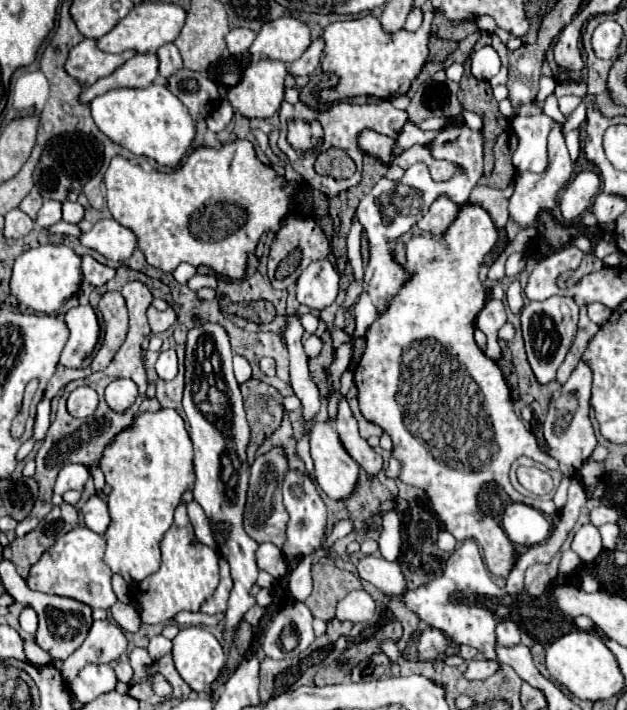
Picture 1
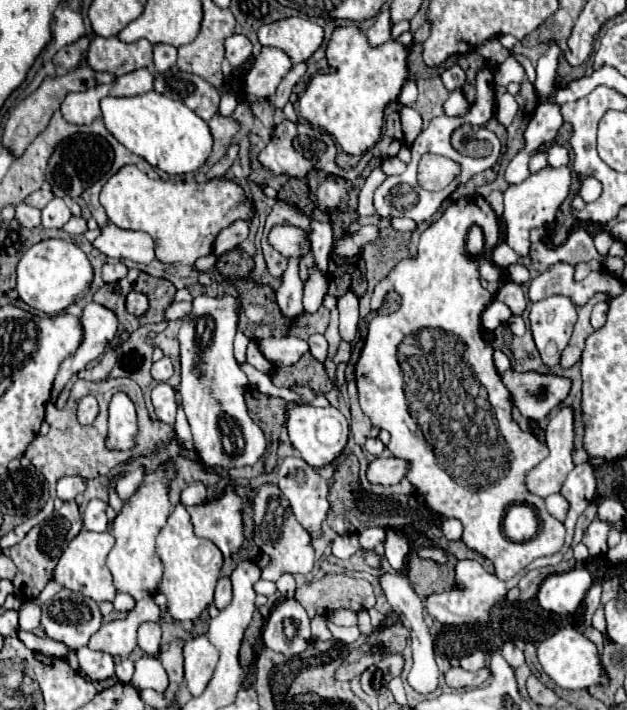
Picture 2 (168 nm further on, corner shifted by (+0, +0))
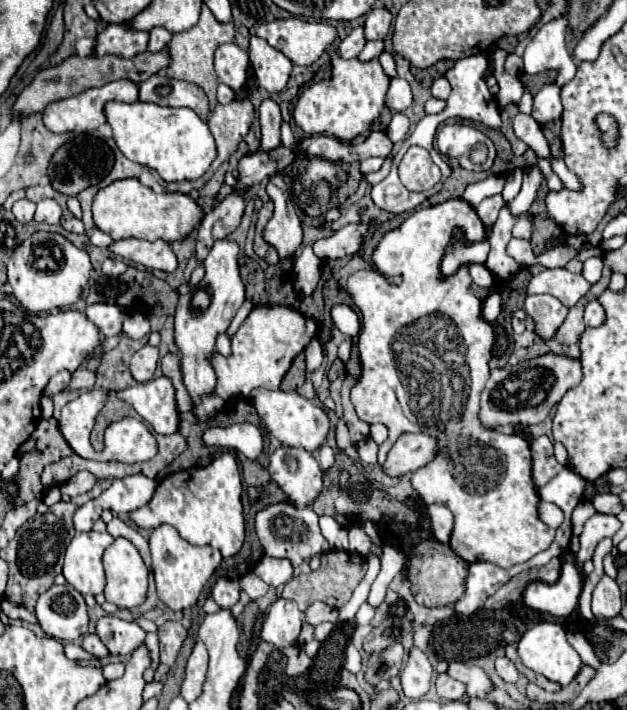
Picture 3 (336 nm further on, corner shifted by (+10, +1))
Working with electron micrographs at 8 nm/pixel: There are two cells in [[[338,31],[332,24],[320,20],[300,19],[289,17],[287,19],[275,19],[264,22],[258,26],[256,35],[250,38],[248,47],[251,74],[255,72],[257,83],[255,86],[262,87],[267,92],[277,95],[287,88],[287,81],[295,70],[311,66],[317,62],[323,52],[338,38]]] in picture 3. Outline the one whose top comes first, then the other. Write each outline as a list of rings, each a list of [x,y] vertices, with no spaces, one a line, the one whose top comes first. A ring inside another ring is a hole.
[[[295,16],[264,22],[258,26],[256,31],[256,36],[264,38],[273,48],[281,50],[297,69],[306,68],[313,62],[317,62],[321,54],[331,47],[331,44],[338,38],[337,34],[337,28],[332,24],[320,20],[300,19]]]
[[[253,35],[248,47],[251,74],[255,72],[257,83],[255,86],[262,87],[267,92],[277,95],[287,88],[287,81],[294,74],[294,64],[277,48],[269,45],[264,38]]]

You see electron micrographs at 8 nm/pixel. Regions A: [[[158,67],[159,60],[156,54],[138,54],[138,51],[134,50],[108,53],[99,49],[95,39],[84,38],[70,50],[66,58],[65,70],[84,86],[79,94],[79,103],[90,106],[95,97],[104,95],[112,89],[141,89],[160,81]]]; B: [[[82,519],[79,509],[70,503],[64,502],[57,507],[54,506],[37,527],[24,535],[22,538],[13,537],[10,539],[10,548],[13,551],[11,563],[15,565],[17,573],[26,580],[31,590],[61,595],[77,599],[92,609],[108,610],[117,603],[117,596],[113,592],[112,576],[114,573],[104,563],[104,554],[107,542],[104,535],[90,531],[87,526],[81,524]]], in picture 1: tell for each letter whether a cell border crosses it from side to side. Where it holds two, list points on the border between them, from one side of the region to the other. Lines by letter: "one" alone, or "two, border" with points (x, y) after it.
A: two, border (137, 54), (106, 76), (84, 86)
B: two, border (81, 524), (63, 534), (39, 557), (29, 569), (26, 580)

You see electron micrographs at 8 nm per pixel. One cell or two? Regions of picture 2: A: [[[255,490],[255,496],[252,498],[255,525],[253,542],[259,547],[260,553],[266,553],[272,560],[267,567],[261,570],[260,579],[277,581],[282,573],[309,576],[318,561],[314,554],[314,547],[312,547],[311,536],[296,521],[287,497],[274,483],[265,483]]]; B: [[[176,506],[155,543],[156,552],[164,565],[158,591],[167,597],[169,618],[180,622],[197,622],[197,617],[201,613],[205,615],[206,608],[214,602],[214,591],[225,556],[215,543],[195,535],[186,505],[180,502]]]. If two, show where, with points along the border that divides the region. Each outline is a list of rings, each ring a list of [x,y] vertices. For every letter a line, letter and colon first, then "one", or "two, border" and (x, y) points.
A: one
B: one

